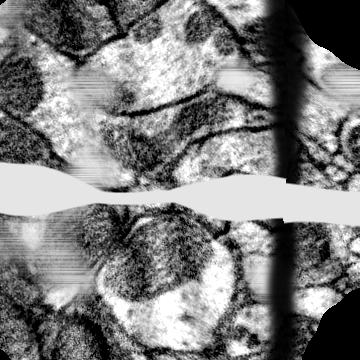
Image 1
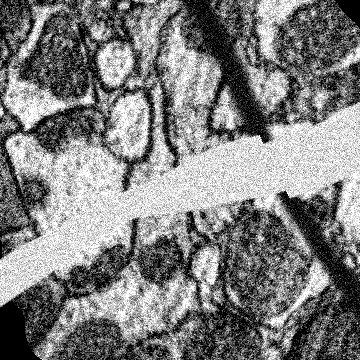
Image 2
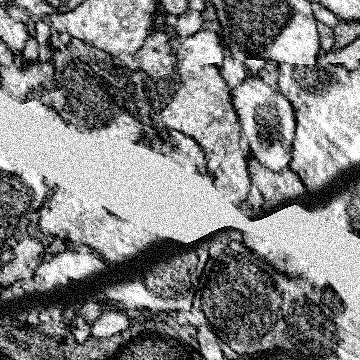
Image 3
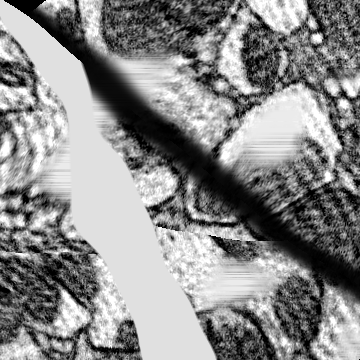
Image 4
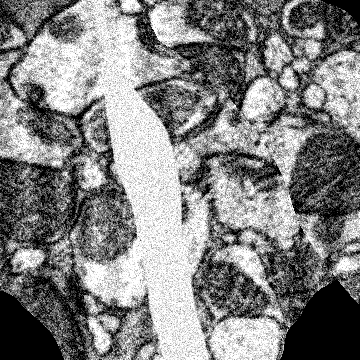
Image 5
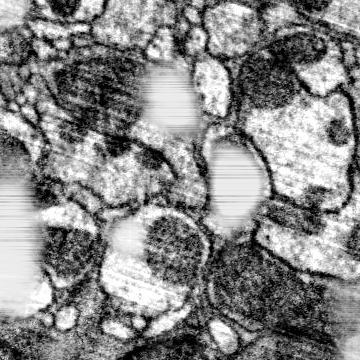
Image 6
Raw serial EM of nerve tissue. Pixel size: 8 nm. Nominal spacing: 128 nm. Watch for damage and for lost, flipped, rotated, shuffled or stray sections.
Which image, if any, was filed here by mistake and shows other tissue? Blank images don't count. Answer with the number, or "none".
none

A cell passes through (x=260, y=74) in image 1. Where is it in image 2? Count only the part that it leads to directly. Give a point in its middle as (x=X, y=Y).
(x=128, y=139)

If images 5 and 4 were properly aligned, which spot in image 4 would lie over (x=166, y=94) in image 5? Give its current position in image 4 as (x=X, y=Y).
(x=209, y=207)

